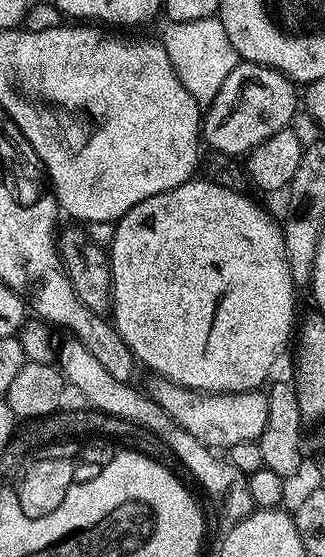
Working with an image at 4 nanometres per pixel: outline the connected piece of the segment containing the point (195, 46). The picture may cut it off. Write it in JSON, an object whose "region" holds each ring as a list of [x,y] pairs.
{"region":[[[219,17],[168,22],[165,27],[162,45],[166,56],[170,56],[178,80],[196,102],[211,104],[214,96],[218,96],[218,88],[222,88],[226,76],[234,72],[238,61],[234,44],[230,44],[230,36],[226,36],[226,28],[222,28]]]}

